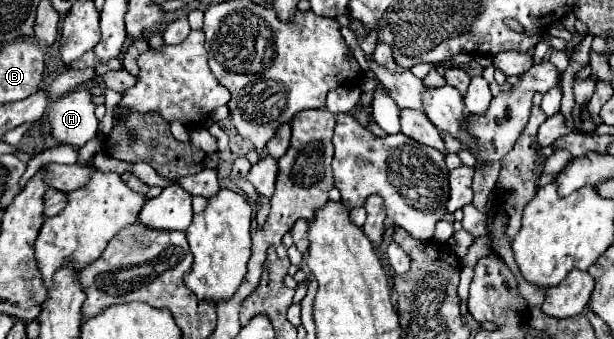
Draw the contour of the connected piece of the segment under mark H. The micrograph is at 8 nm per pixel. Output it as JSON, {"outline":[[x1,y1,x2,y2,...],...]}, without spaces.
{"outline":[[91,82,81,84,51,104,47,120,51,124,53,136,59,142,81,148,87,140,97,136,97,104,93,102,89,86]]}

